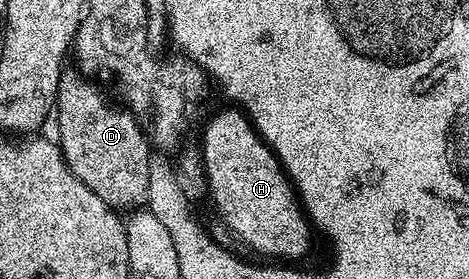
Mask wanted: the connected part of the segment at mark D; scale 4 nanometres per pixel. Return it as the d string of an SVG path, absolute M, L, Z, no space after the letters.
M77 69L63 70L56 104L56 142L72 173L76 173L100 201L115 209L134 209L146 202L152 143L147 132L146 135L142 132L138 124L141 122L121 106L110 107L105 93L94 83L97 82L93 78Z

